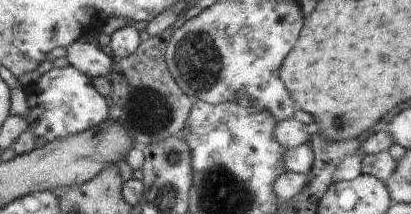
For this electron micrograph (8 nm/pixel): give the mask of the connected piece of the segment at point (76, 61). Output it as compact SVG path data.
M81 40L74 41L67 48L66 57L71 66L91 78L107 75L114 63L114 58L106 55L101 48Z

